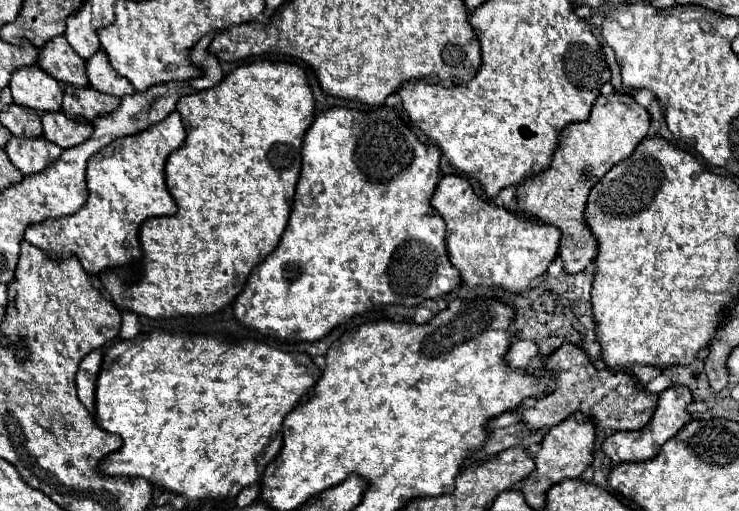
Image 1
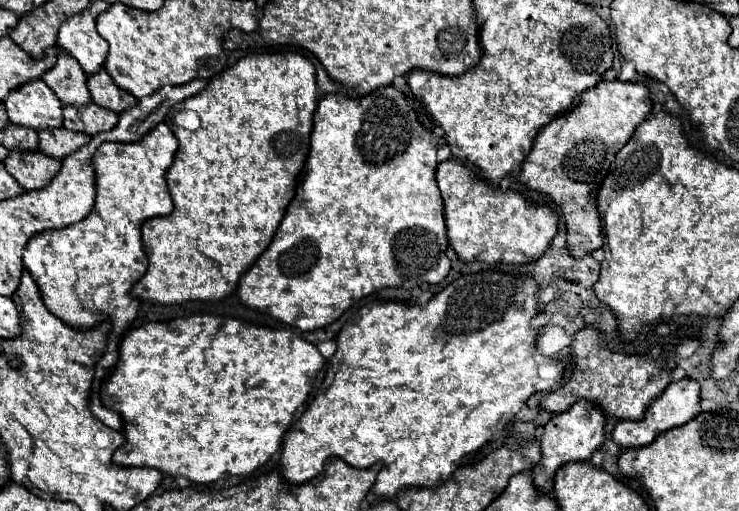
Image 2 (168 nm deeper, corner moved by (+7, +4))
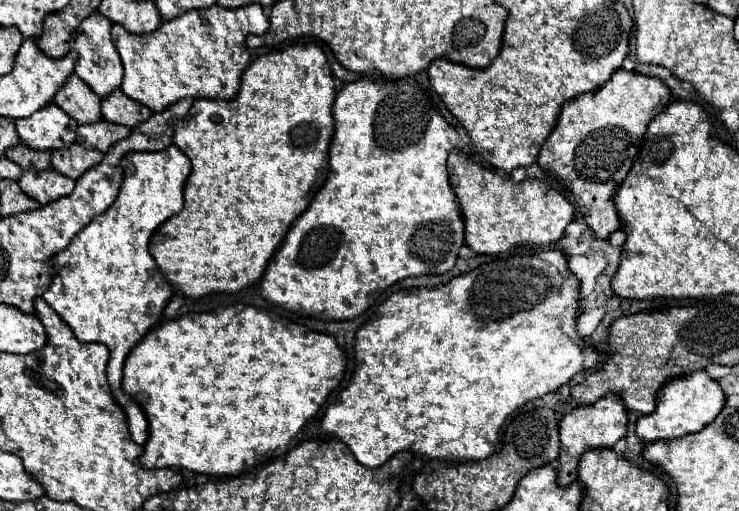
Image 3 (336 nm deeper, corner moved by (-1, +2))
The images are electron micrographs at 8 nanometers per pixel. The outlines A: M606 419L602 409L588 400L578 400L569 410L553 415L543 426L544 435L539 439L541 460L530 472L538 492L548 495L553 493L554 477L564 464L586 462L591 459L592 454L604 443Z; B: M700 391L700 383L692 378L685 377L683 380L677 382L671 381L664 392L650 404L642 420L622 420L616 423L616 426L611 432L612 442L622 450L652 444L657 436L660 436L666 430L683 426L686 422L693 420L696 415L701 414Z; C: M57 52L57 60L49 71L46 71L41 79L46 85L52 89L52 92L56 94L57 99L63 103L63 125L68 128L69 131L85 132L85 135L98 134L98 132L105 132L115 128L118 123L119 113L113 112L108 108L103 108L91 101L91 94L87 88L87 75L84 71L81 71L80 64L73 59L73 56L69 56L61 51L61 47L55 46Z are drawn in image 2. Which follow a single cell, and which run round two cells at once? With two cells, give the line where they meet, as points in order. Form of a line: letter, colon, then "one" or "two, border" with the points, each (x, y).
A: one
B: one
C: two, border (91, 101), (82, 105), (63, 104)

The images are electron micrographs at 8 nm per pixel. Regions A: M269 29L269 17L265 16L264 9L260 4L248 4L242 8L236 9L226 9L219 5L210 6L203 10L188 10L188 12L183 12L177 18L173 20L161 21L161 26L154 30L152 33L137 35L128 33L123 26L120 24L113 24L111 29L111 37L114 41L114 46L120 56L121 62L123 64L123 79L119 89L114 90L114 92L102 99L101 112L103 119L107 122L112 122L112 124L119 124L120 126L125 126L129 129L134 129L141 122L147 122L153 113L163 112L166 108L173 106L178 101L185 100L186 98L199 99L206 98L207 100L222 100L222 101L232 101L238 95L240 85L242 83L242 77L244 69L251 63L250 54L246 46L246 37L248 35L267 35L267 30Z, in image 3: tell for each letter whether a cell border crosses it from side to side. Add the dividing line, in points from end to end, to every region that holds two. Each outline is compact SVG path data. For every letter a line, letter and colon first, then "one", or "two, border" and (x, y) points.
A: two, border (119, 89), (135, 101), (147, 106), (153, 112)

